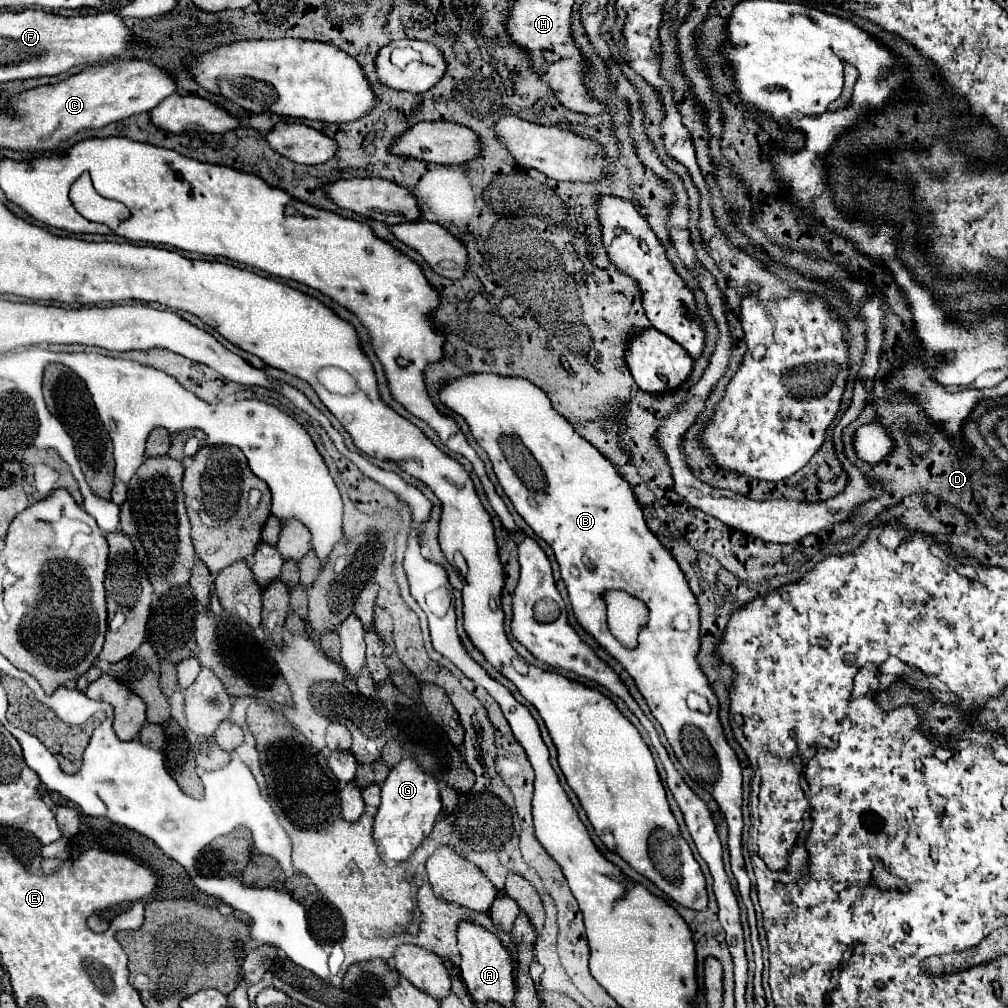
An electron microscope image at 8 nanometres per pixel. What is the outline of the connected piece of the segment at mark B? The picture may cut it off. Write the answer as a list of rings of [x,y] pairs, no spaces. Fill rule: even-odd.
[[[476,373],[460,377],[460,381],[448,381],[440,389],[440,399],[446,403],[454,413],[462,415],[476,439],[476,443],[488,453],[494,473],[516,507],[516,511],[522,515],[522,519],[534,529],[538,537],[542,537],[554,551],[554,557],[560,565],[560,575],[570,591],[586,591],[592,589],[596,599],[570,599],[574,615],[578,623],[630,673],[630,677],[636,681],[636,687],[644,695],[646,703],[652,709],[652,715],[656,721],[664,727],[666,739],[676,753],[682,767],[688,771],[688,775],[698,783],[710,783],[710,795],[716,799],[720,811],[724,813],[728,821],[728,851],[732,861],[732,873],[738,881],[740,897],[748,909],[748,923],[752,931],[752,947],[754,947],[754,961],[756,961],[756,981],[754,987],[762,987],[762,949],[758,941],[756,931],[756,917],[754,907],[750,901],[750,879],[744,869],[744,857],[742,857],[742,767],[728,745],[720,719],[718,719],[718,699],[708,683],[708,677],[700,669],[698,663],[698,651],[700,651],[700,609],[694,593],[686,585],[684,573],[678,567],[672,553],[662,545],[662,541],[648,529],[642,513],[642,505],[632,493],[630,483],[616,471],[616,467],[584,437],[580,437],[574,427],[550,405],[550,399],[542,389],[538,389],[534,383],[522,379],[522,377],[502,377],[494,373]],[[606,591],[626,591],[632,593],[636,599],[644,601],[648,607],[648,621],[640,629],[638,643],[634,649],[626,649],[608,629],[606,623],[606,603],[604,593]],[[688,691],[696,691],[710,699],[710,715],[704,715],[700,711],[692,711],[686,705]]]

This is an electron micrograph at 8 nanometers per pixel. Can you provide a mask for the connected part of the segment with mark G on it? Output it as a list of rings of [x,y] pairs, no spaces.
[[[414,757],[400,759],[382,783],[382,803],[374,815],[374,841],[382,859],[406,861],[410,851],[414,851],[430,835],[440,811],[442,801],[436,777],[424,773]]]

